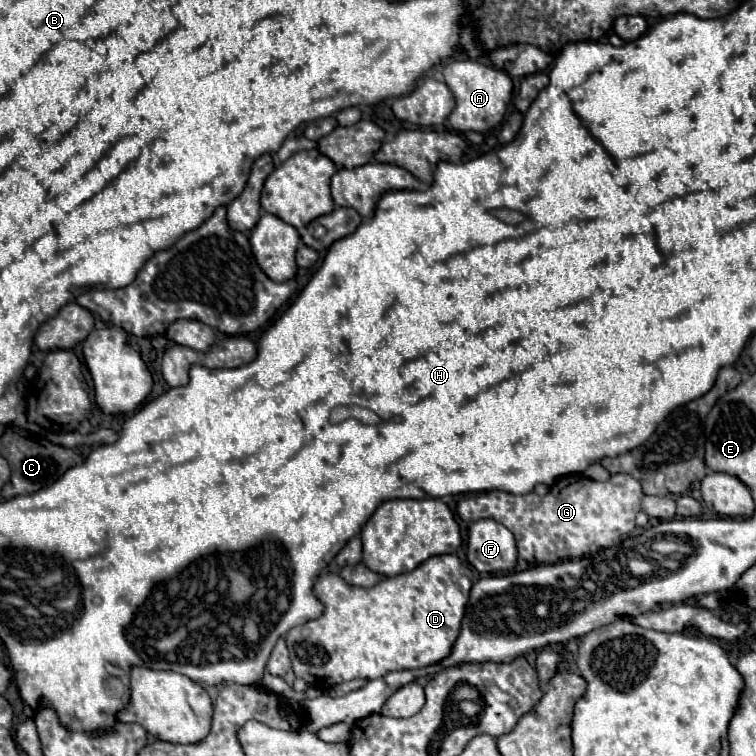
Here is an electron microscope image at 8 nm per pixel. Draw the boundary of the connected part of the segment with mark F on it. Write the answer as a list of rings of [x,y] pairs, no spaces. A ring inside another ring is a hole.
[[[495,519],[471,523],[467,559],[479,573],[507,573],[515,567],[517,547],[513,533]]]

